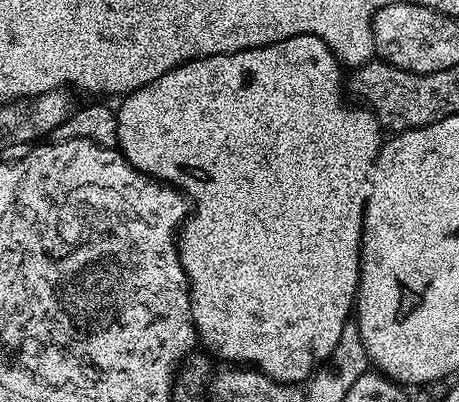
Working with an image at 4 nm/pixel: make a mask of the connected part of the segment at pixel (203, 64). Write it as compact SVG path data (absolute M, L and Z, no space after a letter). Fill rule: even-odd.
M299 35L261 48L188 60L154 78L137 92L129 92L116 108L118 151L139 172L172 185L190 201L190 215L178 233L178 247L180 261L188 276L192 318L196 321L199 343L205 344L203 347L213 357L216 355L228 360L224 362L243 362L283 384L303 385L338 345L343 327L350 323L353 315L356 288L360 284L360 235L364 229L364 204L368 200L372 167L380 153L382 129L367 107L351 108L344 101L345 89L342 87L342 76L340 80L340 71L340 61L328 49L326 42L322 42L322 38Z

